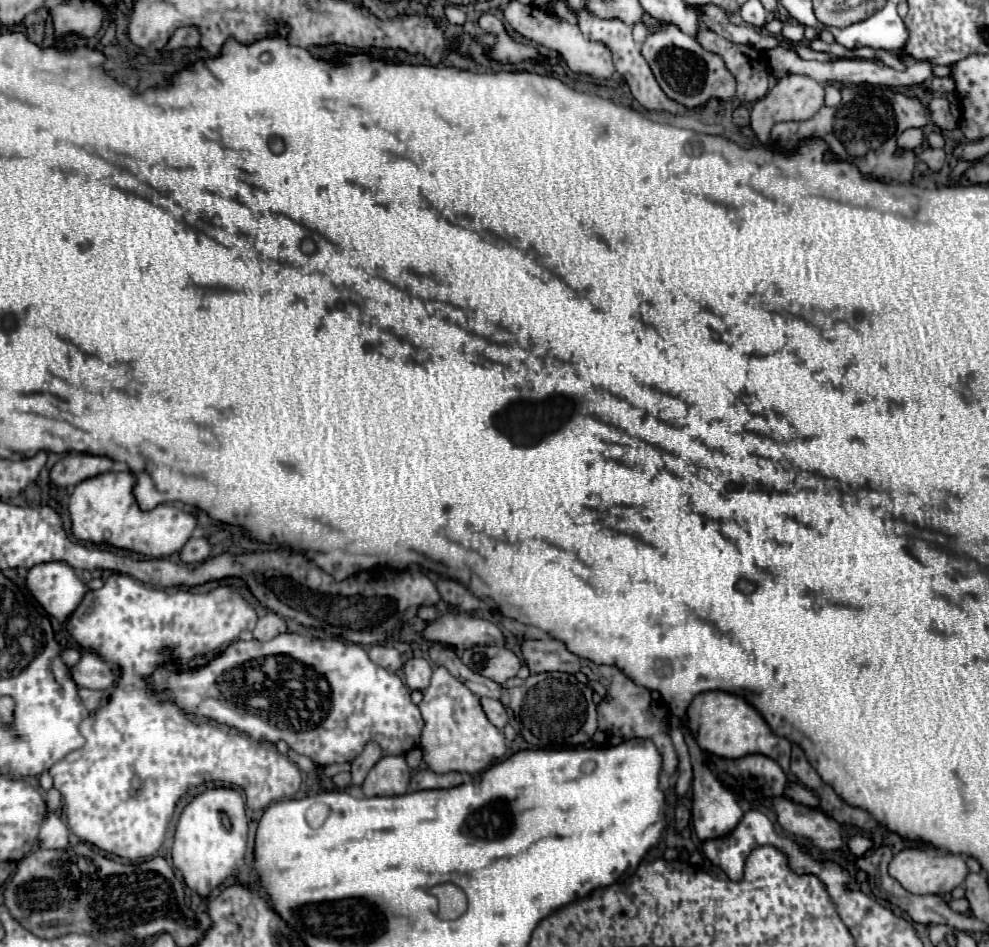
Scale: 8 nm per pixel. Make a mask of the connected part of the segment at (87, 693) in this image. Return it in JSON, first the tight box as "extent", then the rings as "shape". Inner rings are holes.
{"extent":[80,689,102,711],"shape":[[[80,689],[80,699],[82,699],[82,703],[84,703],[84,707],[86,707],[88,711],[98,709],[98,705],[100,705],[100,697],[102,697],[102,691]]]}

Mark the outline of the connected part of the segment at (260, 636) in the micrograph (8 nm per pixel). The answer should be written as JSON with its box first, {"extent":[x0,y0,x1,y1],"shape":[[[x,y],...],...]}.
{"extent":[254,613,286,641],"shape":[[[266,613],[258,619],[258,625],[254,629],[254,639],[258,641],[270,641],[272,637],[286,633],[286,623],[282,619],[278,619],[274,613]]]}

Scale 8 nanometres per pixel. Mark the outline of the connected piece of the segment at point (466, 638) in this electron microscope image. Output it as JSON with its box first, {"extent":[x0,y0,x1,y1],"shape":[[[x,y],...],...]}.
{"extent":[422,613,504,651],"shape":[[[446,613],[428,623],[422,637],[430,643],[442,643],[464,651],[474,645],[504,645],[504,635],[500,637],[500,633],[496,625],[476,619],[472,613]]]}

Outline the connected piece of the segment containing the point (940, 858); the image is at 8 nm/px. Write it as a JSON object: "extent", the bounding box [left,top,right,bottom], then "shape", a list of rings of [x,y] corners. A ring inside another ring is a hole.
{"extent":[888,849,968,895],"shape":[[[904,849],[900,851],[888,867],[890,877],[894,877],[906,891],[914,895],[944,895],[962,885],[968,875],[968,867],[960,855],[944,855],[944,853],[930,853],[924,849]]]}

